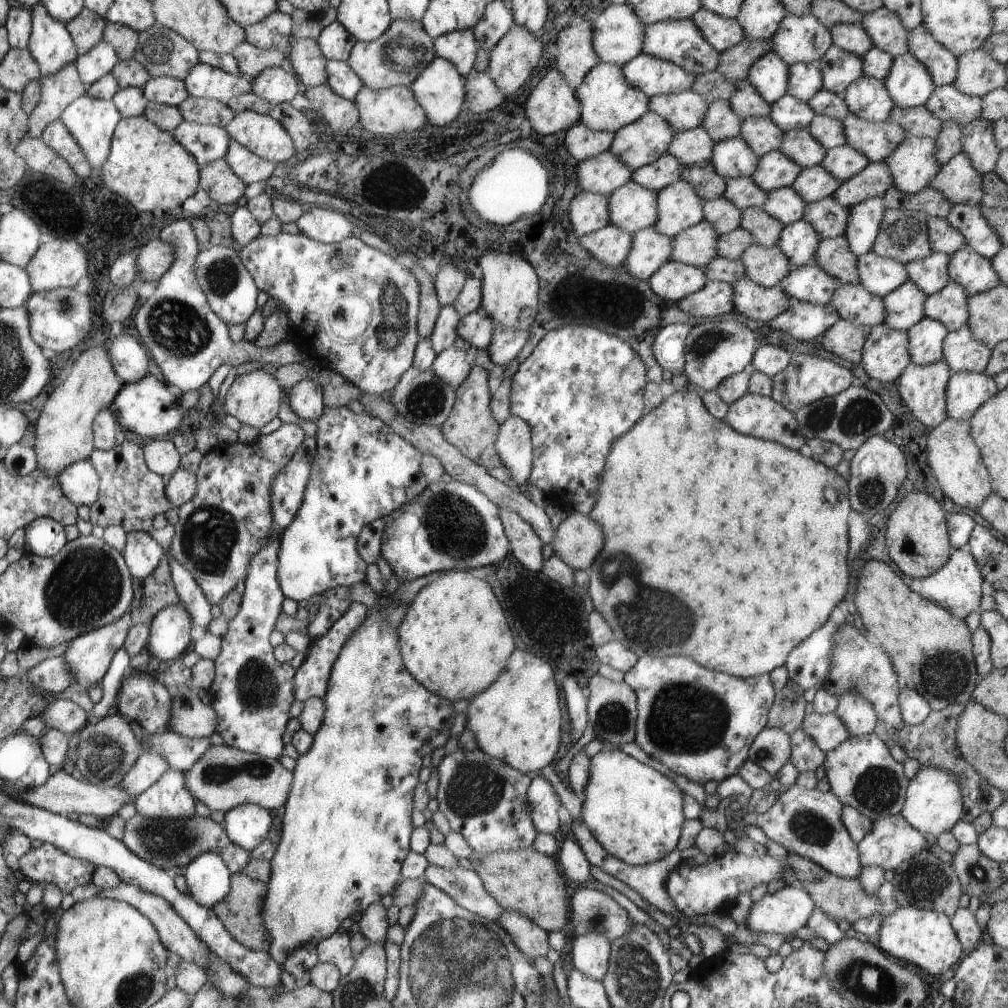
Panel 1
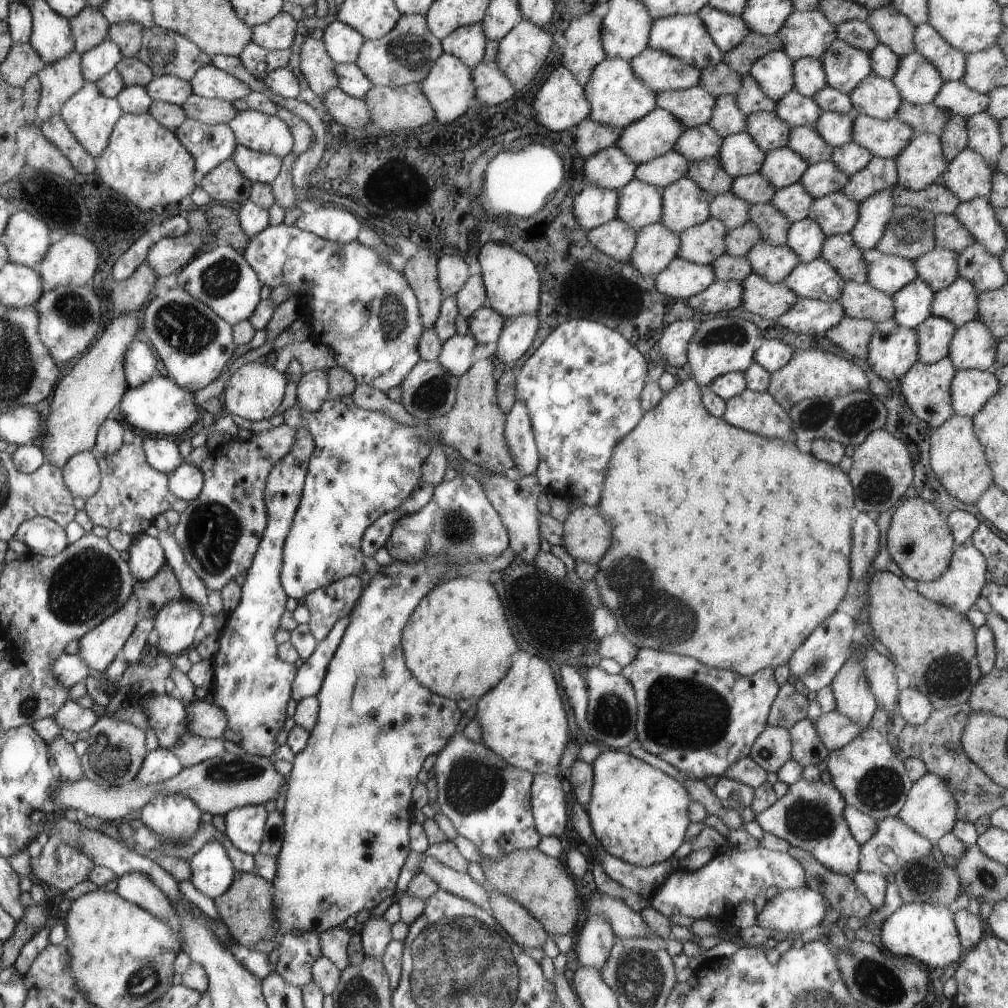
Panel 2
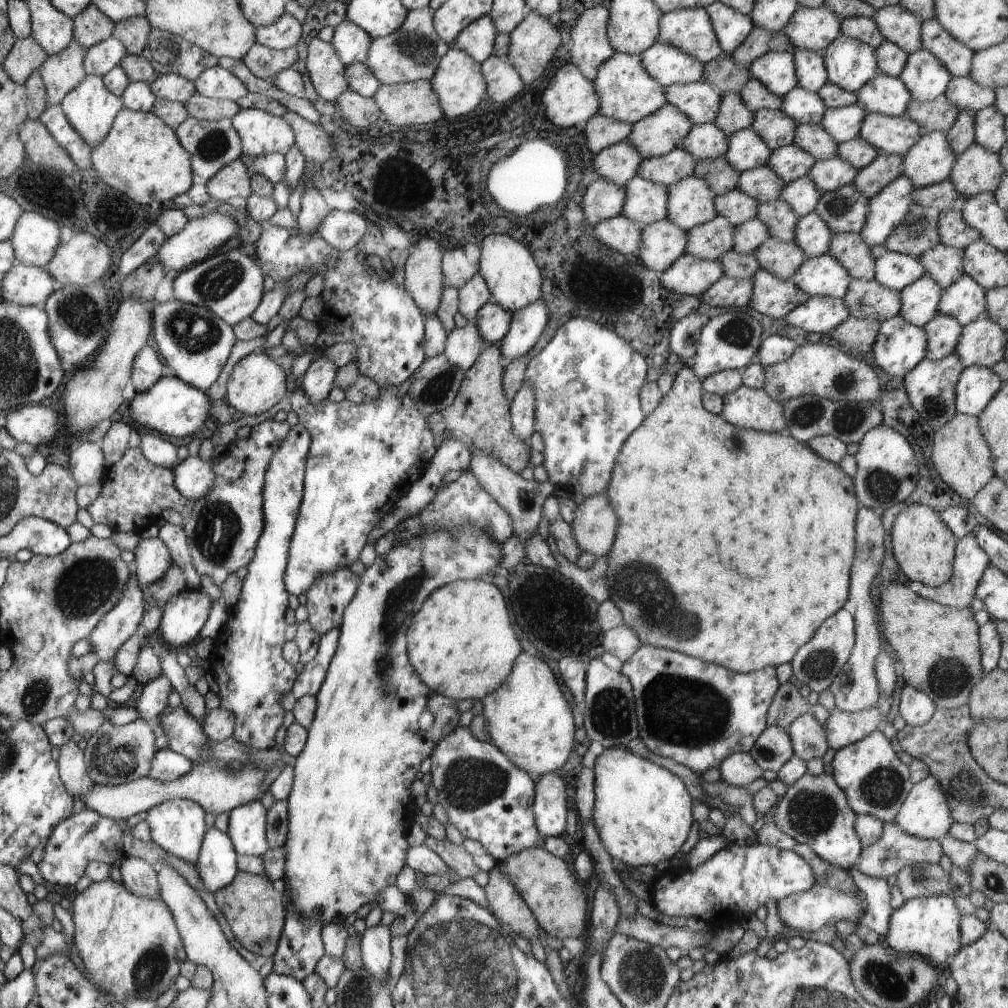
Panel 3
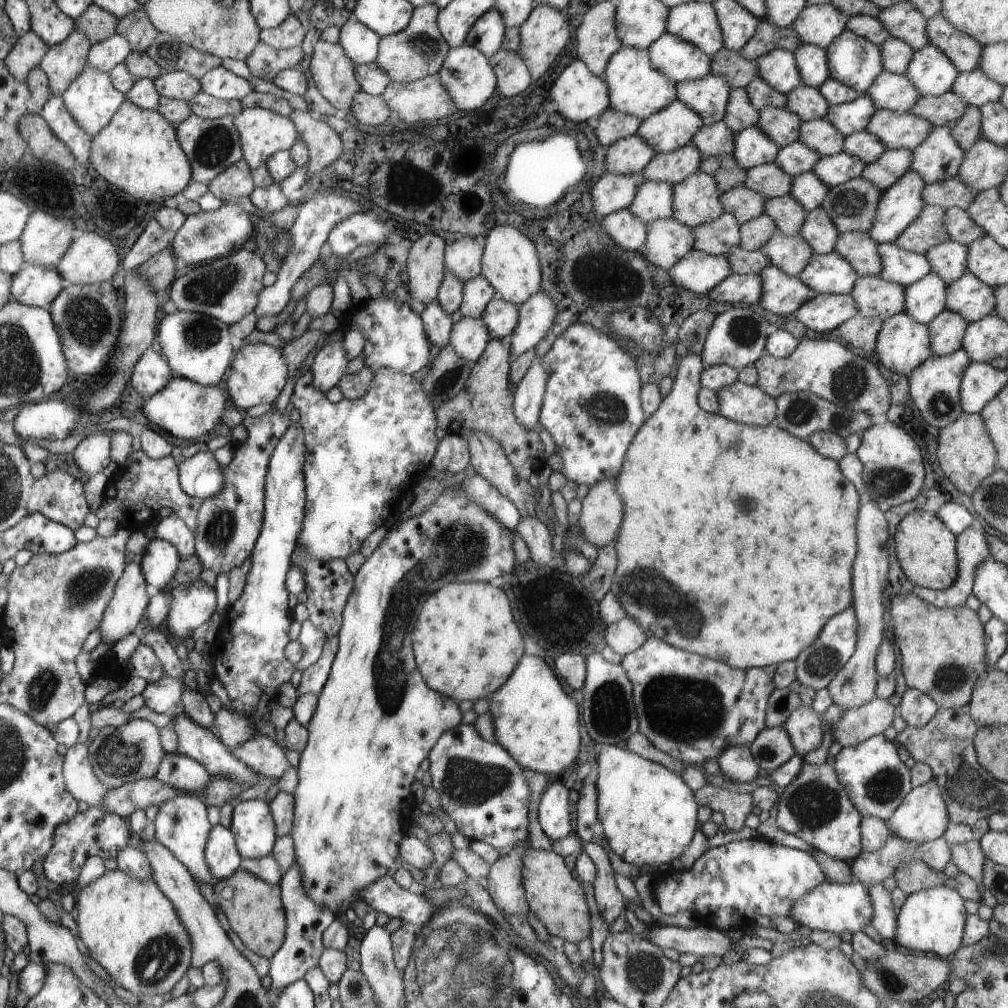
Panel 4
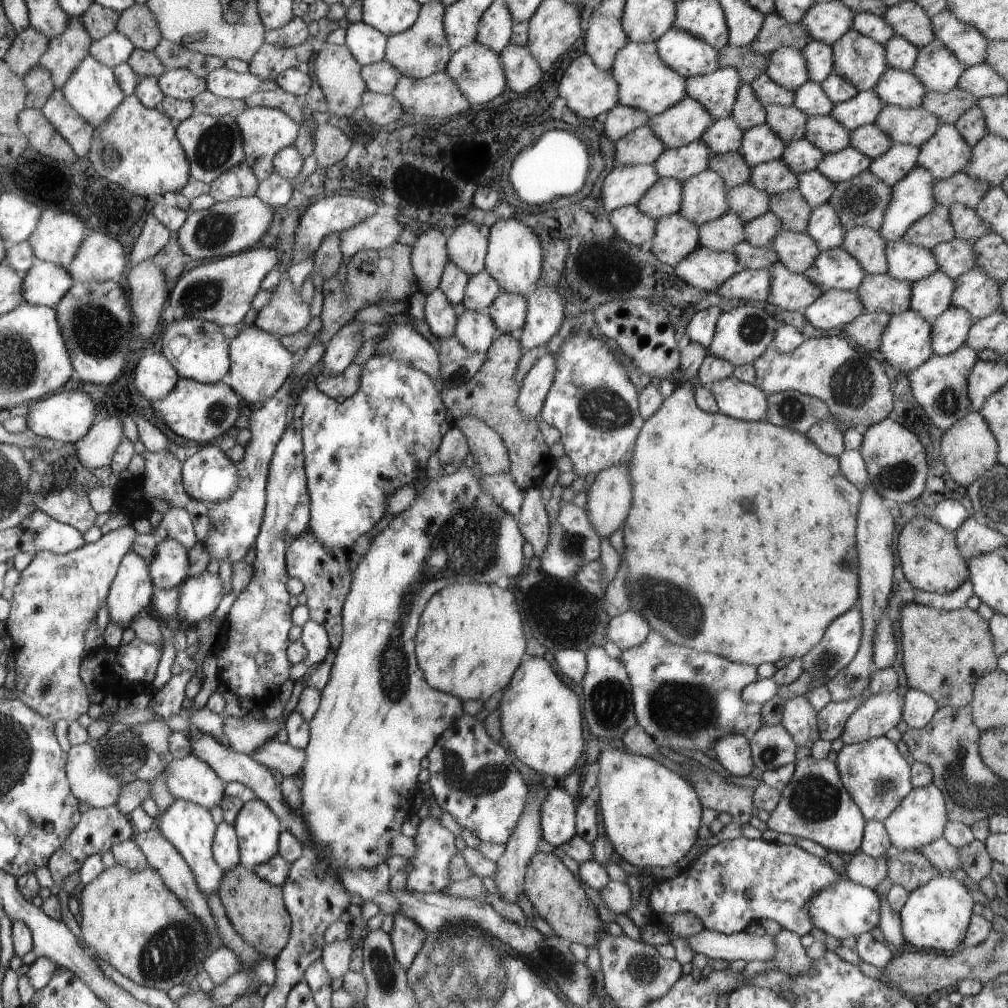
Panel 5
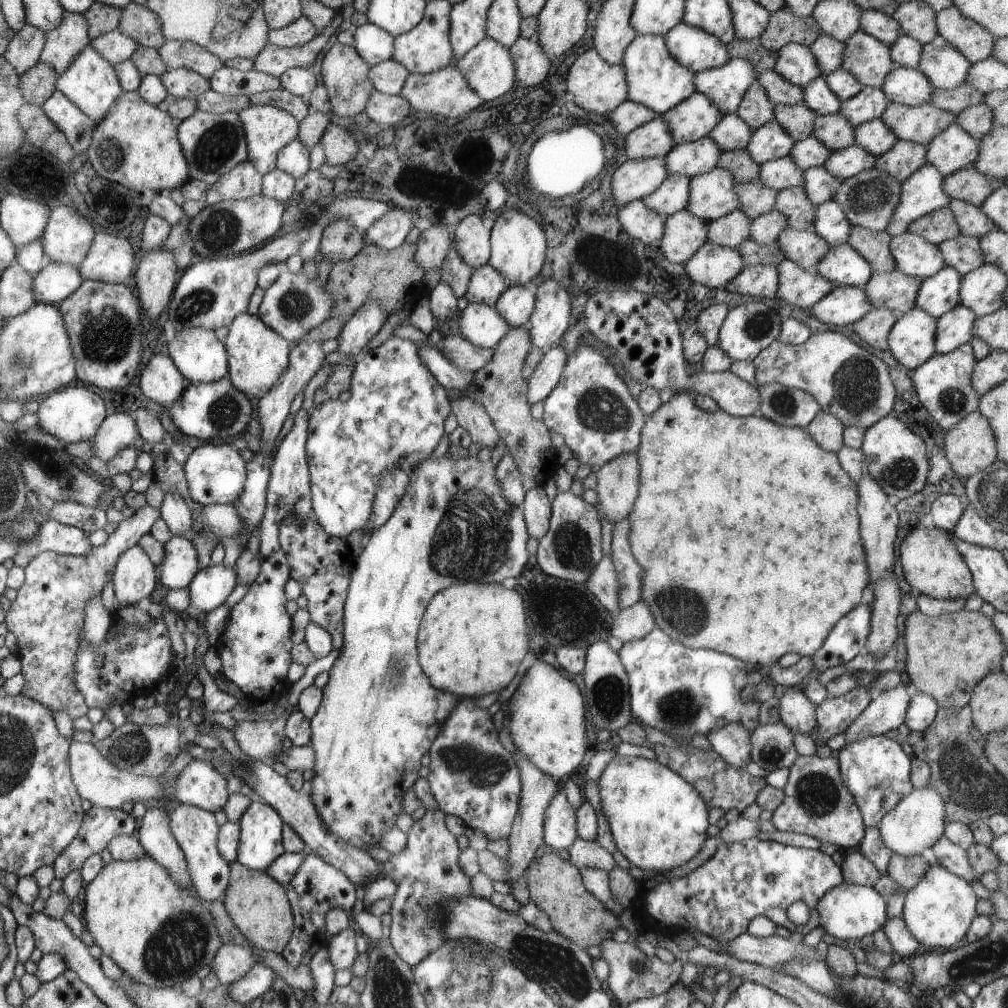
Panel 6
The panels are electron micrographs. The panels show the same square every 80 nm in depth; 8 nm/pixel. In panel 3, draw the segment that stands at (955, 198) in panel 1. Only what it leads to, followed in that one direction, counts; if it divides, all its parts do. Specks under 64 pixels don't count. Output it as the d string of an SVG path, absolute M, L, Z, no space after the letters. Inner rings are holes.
M972 143L956 162L946 180L967 200L982 193L993 193L1006 172L999 161L999 154Z

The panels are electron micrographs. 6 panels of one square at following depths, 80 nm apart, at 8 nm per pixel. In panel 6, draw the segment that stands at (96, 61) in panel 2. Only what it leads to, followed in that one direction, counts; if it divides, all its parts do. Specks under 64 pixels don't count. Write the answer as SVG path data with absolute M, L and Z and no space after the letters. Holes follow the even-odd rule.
M110 31L91 41L91 47L116 66L133 56L138 44L122 32Z

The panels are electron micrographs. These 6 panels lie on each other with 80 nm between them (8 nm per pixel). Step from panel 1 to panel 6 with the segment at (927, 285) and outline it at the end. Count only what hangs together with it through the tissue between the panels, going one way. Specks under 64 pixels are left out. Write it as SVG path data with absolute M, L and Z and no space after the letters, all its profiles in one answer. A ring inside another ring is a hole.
M962 233L956 236L956 238L941 242L938 245L938 248L941 250L945 266L956 269L962 276L972 272L972 270L978 268L982 263L984 263L979 239L967 237Z

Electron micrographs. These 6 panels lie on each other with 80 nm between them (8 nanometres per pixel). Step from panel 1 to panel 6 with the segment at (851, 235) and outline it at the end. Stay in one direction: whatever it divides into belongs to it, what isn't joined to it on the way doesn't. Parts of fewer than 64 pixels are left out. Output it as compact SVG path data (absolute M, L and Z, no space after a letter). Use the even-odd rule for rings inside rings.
M926 163L901 182L900 202L885 231L891 237L897 237L906 232L917 218L948 207L951 198L943 190L943 180L943 174Z

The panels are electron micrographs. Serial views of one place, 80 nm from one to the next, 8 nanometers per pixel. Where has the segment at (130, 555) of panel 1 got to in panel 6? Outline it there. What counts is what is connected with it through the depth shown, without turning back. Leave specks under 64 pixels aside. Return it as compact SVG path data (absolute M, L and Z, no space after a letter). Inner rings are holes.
M171 537L164 545L165 555L159 568L160 583L166 588L187 588L200 572L200 554L196 544L182 537Z

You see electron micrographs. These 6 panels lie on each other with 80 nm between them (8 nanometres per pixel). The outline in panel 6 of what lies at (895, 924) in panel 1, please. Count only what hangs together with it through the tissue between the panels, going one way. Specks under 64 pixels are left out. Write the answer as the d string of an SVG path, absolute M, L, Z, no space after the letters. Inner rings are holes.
M940 865L931 866L915 888L906 892L901 916L923 950L952 950L965 942L966 933L977 915L978 901L967 880Z

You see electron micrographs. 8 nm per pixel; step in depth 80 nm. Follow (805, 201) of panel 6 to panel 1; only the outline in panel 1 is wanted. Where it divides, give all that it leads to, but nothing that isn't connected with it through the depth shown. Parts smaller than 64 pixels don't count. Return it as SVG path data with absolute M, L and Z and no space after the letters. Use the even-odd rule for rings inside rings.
M761 207L744 209L739 227L749 232L754 242L763 247L774 246L778 242L779 232L784 228L781 222L764 213Z

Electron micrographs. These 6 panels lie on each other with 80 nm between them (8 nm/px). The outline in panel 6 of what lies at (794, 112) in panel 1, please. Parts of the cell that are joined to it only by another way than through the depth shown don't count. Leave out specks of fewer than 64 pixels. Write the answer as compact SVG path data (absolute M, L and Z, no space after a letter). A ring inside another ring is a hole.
M816 77L802 88L802 103L817 115L831 115L839 112L842 101L831 91L822 77Z

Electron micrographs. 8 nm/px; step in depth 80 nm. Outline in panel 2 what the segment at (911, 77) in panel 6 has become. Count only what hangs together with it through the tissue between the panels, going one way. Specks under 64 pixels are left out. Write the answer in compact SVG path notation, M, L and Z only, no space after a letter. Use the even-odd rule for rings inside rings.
M874 73L859 82L848 96L856 115L866 115L883 121L894 117L904 101L891 80Z

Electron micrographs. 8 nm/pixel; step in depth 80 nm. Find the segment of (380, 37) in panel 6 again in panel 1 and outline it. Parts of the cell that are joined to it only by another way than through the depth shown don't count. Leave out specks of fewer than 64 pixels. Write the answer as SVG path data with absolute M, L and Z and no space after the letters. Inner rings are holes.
M334 21L320 31L315 41L328 61L347 61L357 40L342 24Z

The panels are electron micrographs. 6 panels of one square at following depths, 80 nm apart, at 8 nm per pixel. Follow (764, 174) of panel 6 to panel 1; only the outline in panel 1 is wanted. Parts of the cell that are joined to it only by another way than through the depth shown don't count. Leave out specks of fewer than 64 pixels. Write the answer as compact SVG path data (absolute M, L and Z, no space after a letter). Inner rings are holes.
M736 177L727 179L723 197L743 211L750 207L761 207L766 202L767 192L758 188L750 177Z

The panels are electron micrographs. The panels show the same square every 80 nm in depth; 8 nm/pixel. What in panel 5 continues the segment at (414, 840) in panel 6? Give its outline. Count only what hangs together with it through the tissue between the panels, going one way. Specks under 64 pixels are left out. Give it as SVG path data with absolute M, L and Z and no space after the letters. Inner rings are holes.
M431 816L424 818L419 822L417 835L414 837L418 843L418 854L410 859L410 864L414 866L412 872L406 871L409 874L406 883L406 890L418 891L419 893L438 893L446 886L450 886L453 882L450 874L451 858L459 852L454 844L454 834L448 832L444 826L440 826L440 820L436 820ZM398 915L394 918L394 926L389 935L394 947L395 959L402 968L408 969L416 960L426 934L413 920Z

